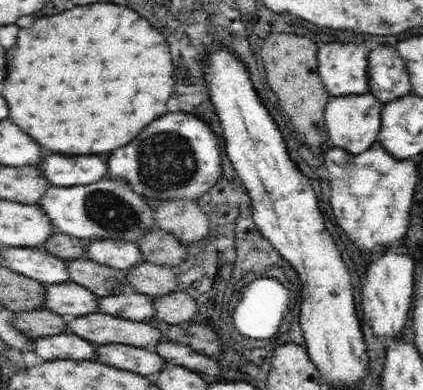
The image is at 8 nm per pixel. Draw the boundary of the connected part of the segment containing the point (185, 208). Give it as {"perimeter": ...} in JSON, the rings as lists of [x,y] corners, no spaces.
{"perimeter":[[[168,200],[154,210],[156,226],[171,233],[182,244],[206,238],[208,234],[208,216],[198,208],[194,200]]]}

